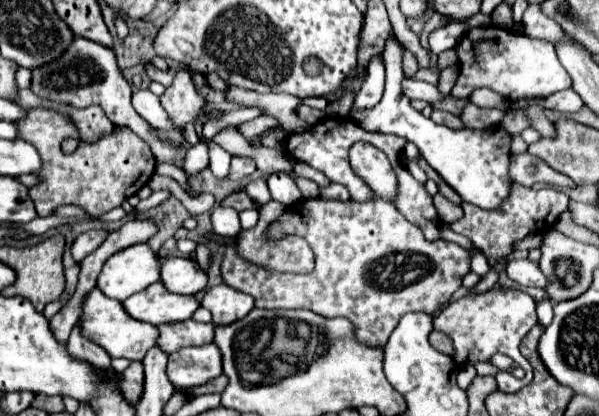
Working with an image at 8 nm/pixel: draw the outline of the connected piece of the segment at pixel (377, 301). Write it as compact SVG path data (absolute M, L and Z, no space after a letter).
M356 143L350 149L350 165L354 173L372 189L372 199L358 203L358 201L334 201L322 197L310 197L296 205L286 207L284 217L272 229L268 229L268 237L286 237L298 235L308 241L314 251L316 265L312 273L298 275L298 273L272 273L270 269L260 269L250 261L244 261L236 253L236 239L226 245L224 261L222 261L222 279L236 291L248 293L256 299L256 307L260 309L310 309L322 317L348 317L356 327L358 341L378 347L386 345L392 329L396 329L402 315L408 311L424 311L436 313L440 311L452 297L452 293L462 285L464 275L470 271L470 255L456 243L450 241L436 241L428 243L420 229L404 219L404 215L396 209L394 200L398 191L396 173L384 157L380 149L368 143Z

